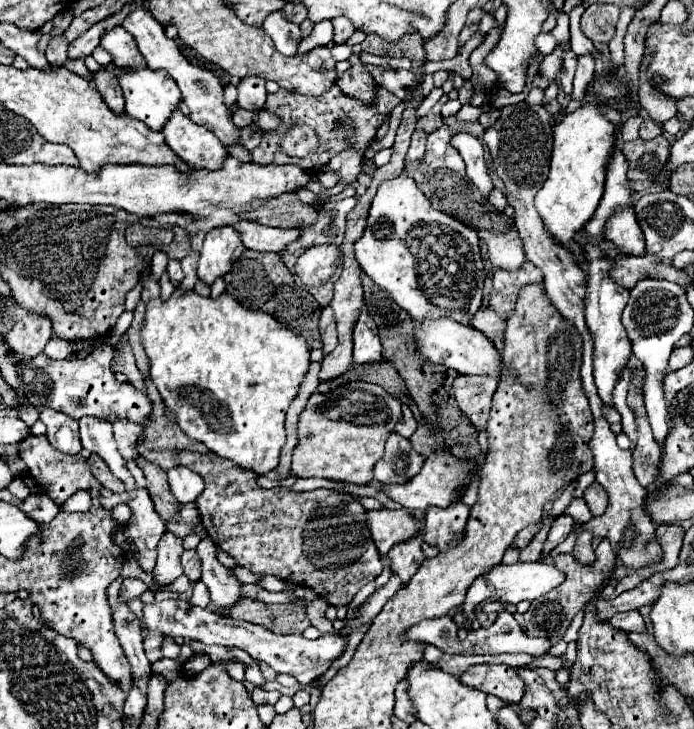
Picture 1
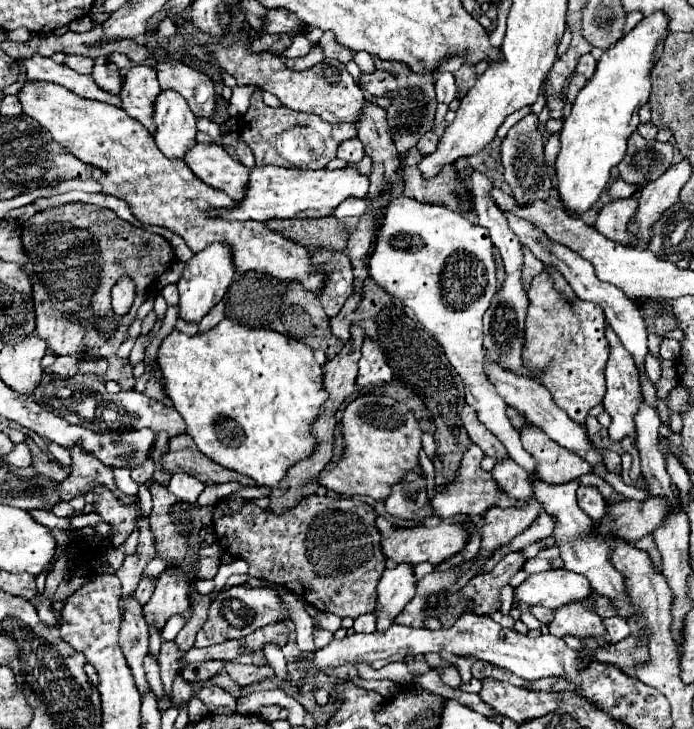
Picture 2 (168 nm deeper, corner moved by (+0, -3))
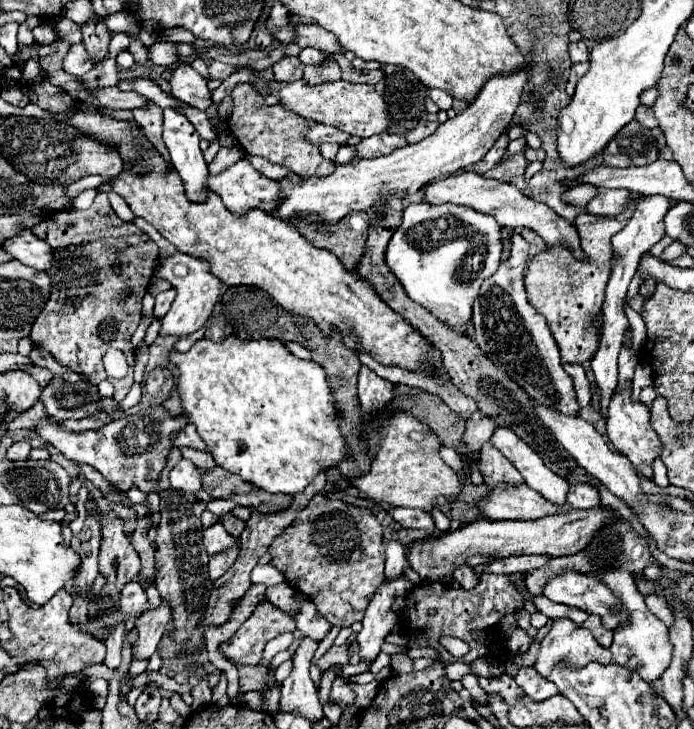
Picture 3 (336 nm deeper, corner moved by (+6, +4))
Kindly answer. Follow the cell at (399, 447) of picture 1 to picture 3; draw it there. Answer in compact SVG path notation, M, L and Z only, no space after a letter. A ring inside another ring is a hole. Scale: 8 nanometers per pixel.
M394 507L390 511L390 515L394 517L394 521L398 521L402 527L412 527L412 529L424 529L428 531L428 535L436 537L440 535L440 531L434 525L432 515L424 513L424 511L416 511L416 509L404 509L404 507Z

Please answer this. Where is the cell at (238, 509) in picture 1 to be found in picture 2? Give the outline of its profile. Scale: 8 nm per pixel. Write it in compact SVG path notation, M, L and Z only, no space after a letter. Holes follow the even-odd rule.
M312 494L294 508L276 514L258 508L254 500L230 496L216 502L212 526L216 544L232 558L246 560L250 576L284 586L306 604L322 612L334 612L340 618L374 612L376 584L386 564L380 550L376 512L360 498Z

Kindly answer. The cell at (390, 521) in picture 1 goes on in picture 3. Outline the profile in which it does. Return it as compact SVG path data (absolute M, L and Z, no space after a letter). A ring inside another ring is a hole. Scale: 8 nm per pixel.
M596 507L586 511L562 511L554 517L544 517L538 521L488 521L478 519L472 525L464 525L458 531L444 533L436 539L428 539L422 543L416 543L410 547L408 563L410 567L424 579L424 581L440 581L450 583L452 571L460 565L482 565L494 559L512 557L512 555L548 555L548 557L560 557L560 555L574 555L576 551L584 549L592 535L604 525L606 515L616 515L610 507Z

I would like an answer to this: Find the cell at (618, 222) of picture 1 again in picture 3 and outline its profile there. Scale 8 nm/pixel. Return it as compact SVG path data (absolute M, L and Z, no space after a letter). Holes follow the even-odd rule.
M598 189L598 195L588 203L586 211L592 215L614 217L628 205L628 191L624 189Z

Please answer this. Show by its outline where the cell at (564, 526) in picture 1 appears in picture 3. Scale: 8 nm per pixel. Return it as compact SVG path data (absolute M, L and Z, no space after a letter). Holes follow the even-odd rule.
M520 555L520 557L506 557L506 559L498 559L492 561L482 573L502 573L502 575L510 575L510 573L528 573L532 569L544 567L548 563L546 555Z

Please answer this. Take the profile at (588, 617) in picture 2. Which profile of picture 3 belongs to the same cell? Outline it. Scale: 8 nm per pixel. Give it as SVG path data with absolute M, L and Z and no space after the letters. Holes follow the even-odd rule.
M556 619L554 625L550 627L548 635L546 635L546 637L542 639L542 643L540 643L540 653L538 653L538 659L536 659L536 663L534 663L534 669L536 669L544 679L548 679L550 673L552 673L552 669L554 669L556 665L560 665L560 663L564 663L564 665L568 665L568 667L572 667L572 669L580 669L580 667L586 667L586 665L592 663L592 661L596 661L596 663L600 663L600 665L610 665L610 663L612 663L612 653L610 653L608 649L600 647L588 629L578 627L578 625L572 623L570 619Z

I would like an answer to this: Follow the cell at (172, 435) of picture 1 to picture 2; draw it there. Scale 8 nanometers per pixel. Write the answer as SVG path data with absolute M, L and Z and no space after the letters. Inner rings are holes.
M192 448L164 452L162 458L160 458L160 466L162 466L164 472L170 472L170 474L186 472L190 476L196 476L204 484L210 484L210 482L222 484L222 482L230 482L230 480L242 482L244 486L254 486L256 484L254 480L250 480L250 478L246 478L246 476L242 476L234 470L218 466L216 462L206 458L200 450L192 450Z

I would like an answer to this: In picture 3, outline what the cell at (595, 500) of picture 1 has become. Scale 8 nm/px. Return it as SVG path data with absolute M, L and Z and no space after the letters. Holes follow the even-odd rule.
M574 485L568 491L568 505L572 509L592 509L592 507L600 505L600 495L594 487Z

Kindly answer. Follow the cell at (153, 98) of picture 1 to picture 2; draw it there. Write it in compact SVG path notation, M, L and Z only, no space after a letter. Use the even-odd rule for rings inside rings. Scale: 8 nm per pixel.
M162 90L152 108L152 120L156 124L154 140L158 148L166 156L182 158L196 142L196 116L176 90Z

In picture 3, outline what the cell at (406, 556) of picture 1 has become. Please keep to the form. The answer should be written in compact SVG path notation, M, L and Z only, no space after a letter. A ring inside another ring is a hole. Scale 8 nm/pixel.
M406 577L380 585L380 591L372 597L362 619L362 631L356 635L360 661L370 665L378 657L384 637L396 627L398 621L396 613L392 611L392 603L396 597L406 597L410 593L410 587L414 585Z

